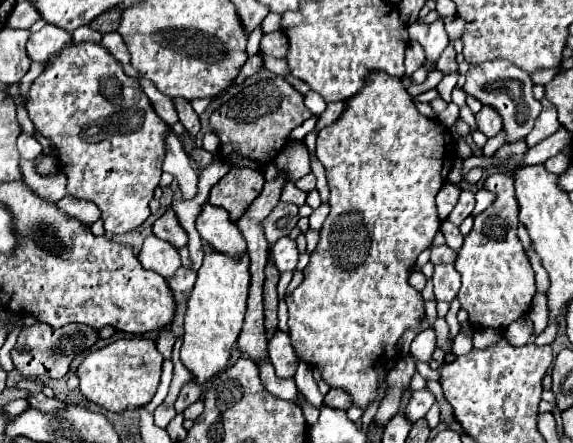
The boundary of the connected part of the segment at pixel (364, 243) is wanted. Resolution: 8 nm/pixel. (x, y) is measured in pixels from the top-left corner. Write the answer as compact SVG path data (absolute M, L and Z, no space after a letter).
M375 71L375 75L371 75L371 79L367 79L367 87L363 87L363 91L359 91L359 95L353 95L351 99L345 101L345 111L339 115L339 119L333 125L321 129L319 135L317 135L317 149L315 149L315 153L317 153L317 157L323 163L325 173L327 173L327 183L329 183L329 191L331 191L331 199L329 199L331 213L329 213L329 217L325 219L325 223L323 223L323 227L319 231L317 249L311 253L309 265L303 271L305 273L305 281L291 295L287 295L287 307L289 307L289 323L287 325L289 325L291 345L293 345L295 353L297 353L297 357L301 361L307 361L311 367L319 369L323 381L329 387L343 389L345 393L349 393L353 405L363 409L363 411L375 401L379 385L383 383L385 375L393 369L393 365L399 361L399 349L397 349L399 339L403 337L403 333L407 329L419 327L423 317L425 317L425 301L423 301L421 293L409 285L407 279L409 279L409 275L411 275L411 271L415 267L417 255L421 251L425 251L433 243L433 237L435 237L435 233L441 227L441 221L439 221L437 209L435 209L435 195L437 195L439 187L445 183L447 173L451 169L451 165L447 161L453 155L451 153L453 149L455 149L455 141L451 137L451 131L445 125L441 125L439 121L423 117L415 109L413 97L403 87L403 81L395 79L391 75L383 75L383 71Z

